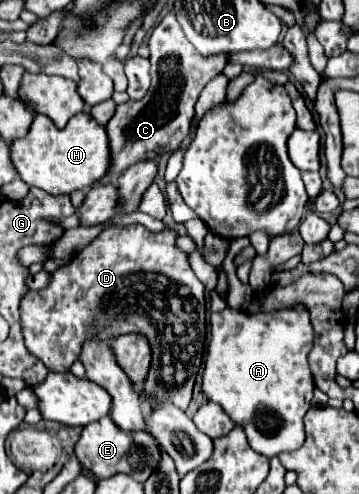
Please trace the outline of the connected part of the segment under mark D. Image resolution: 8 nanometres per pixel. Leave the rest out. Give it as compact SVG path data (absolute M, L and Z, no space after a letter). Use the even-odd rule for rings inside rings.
M140 224L112 226L100 232L82 252L68 264L52 272L46 288L26 292L20 304L22 332L26 348L44 362L50 372L68 372L72 362L78 360L84 340L98 336L110 338L128 332L140 332L150 340L152 366L144 382L146 390L172 400L178 408L186 410L192 398L192 386L202 362L206 340L206 300L204 284L194 276L188 254L176 248L176 234L170 230L150 232Z

